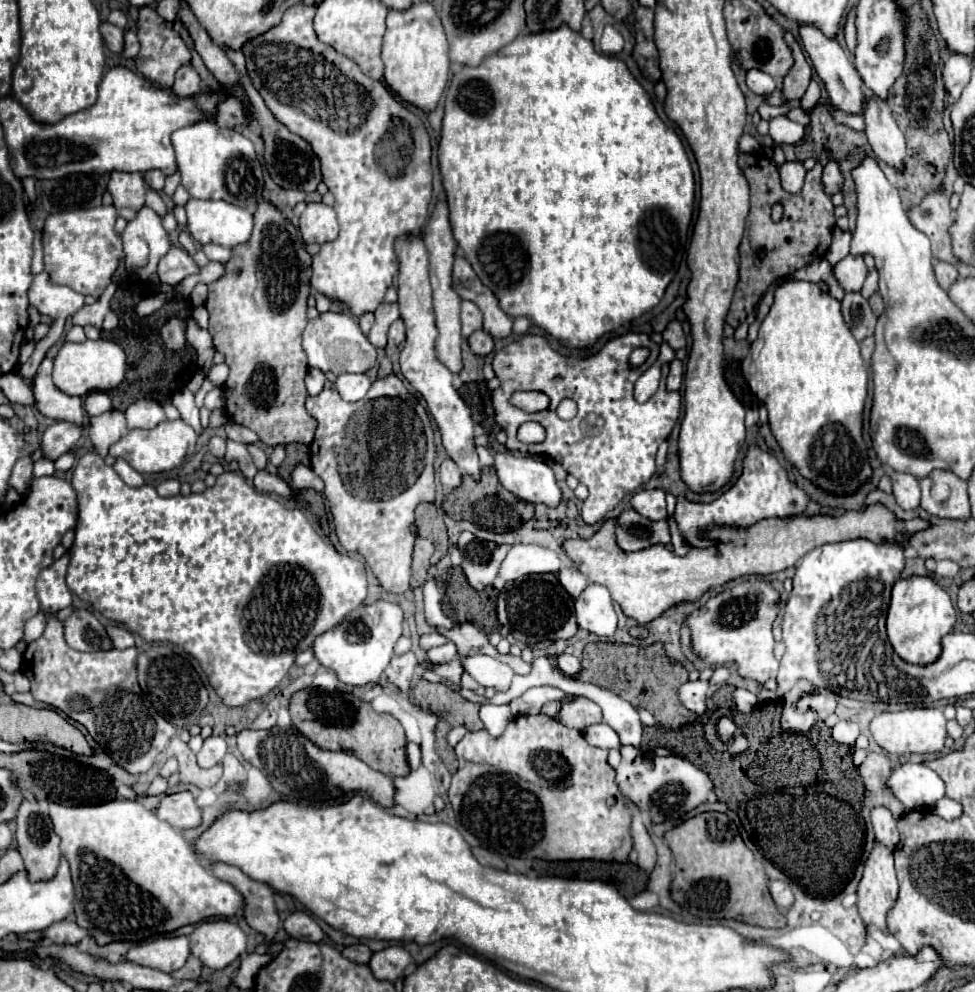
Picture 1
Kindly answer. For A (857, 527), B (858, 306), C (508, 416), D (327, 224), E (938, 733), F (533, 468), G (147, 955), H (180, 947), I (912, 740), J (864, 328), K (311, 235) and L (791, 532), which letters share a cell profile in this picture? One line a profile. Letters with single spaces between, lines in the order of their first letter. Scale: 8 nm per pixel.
A L
B J
C
D K
E I
F
G H

